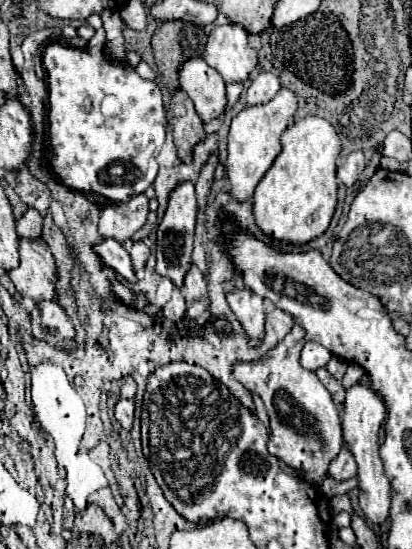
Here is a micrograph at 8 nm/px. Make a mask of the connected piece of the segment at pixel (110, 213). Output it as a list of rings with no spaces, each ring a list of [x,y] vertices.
[[[135,195],[125,203],[113,203],[104,207],[100,212],[99,235],[125,243],[147,221],[147,203],[149,199],[145,195]]]

